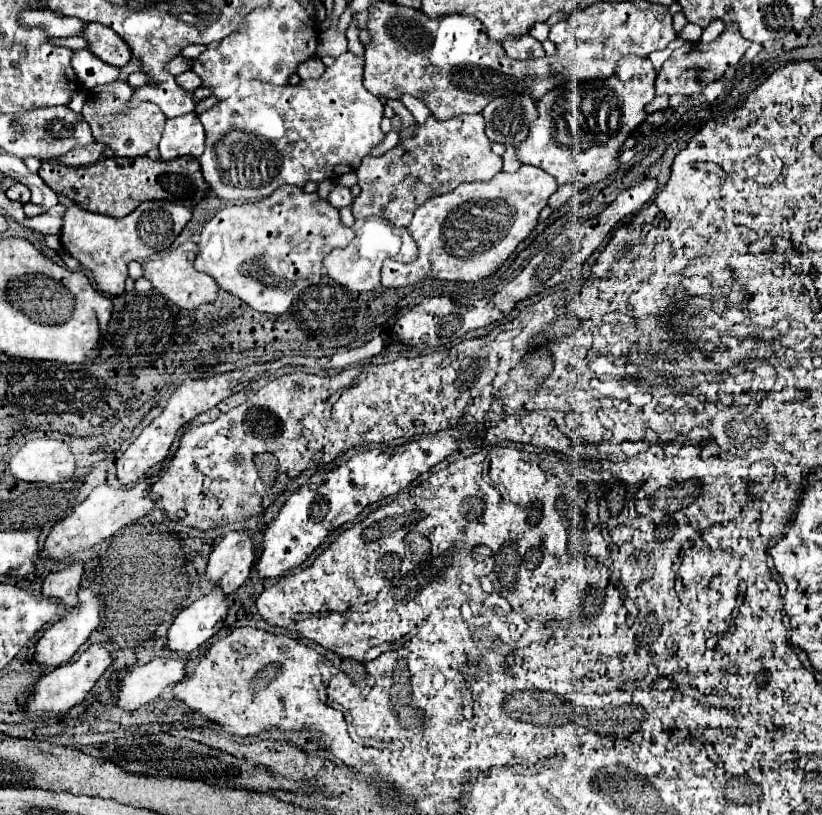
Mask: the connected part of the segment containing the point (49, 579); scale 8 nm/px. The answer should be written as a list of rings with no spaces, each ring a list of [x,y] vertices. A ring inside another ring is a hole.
[[[81,561],[67,563],[63,569],[53,571],[45,577],[41,591],[45,597],[61,599],[65,601],[65,605],[73,607],[77,603],[77,591],[79,591],[81,577],[83,577],[83,563]]]

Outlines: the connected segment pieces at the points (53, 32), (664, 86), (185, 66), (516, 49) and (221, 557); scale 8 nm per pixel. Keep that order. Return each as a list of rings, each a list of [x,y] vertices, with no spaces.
[[[25,11],[21,15],[21,23],[25,25],[39,25],[45,27],[45,31],[51,37],[79,37],[85,29],[85,21],[77,17],[57,17],[51,11]]]
[[[725,27],[723,35],[717,37],[713,43],[691,43],[686,42],[683,47],[675,49],[671,57],[663,63],[661,71],[655,79],[657,95],[693,95],[701,93],[707,83],[721,79],[727,71],[727,67],[735,67],[743,53],[749,49],[749,41],[741,39],[737,35],[737,27]]]
[[[181,55],[173,57],[169,63],[167,63],[167,69],[171,71],[171,75],[179,75],[179,73],[185,73],[191,69],[191,59],[185,59]]]
[[[523,35],[519,39],[513,39],[511,43],[505,43],[505,53],[513,59],[535,59],[535,57],[543,57],[545,51],[541,47],[541,43],[537,39],[533,39],[531,35]]]
[[[247,529],[227,531],[213,549],[207,565],[207,577],[221,585],[225,593],[233,593],[251,573],[255,565],[255,541]]]

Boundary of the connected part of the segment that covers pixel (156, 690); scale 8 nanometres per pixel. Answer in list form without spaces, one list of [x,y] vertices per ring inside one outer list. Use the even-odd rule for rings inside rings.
[[[157,657],[141,667],[135,667],[123,681],[117,705],[125,711],[139,709],[145,703],[155,701],[167,687],[179,683],[185,677],[187,661]]]

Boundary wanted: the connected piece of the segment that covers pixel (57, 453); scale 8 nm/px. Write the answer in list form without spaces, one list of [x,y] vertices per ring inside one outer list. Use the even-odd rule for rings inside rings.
[[[31,437],[11,455],[9,471],[21,481],[61,483],[73,475],[75,461],[63,441]]]

